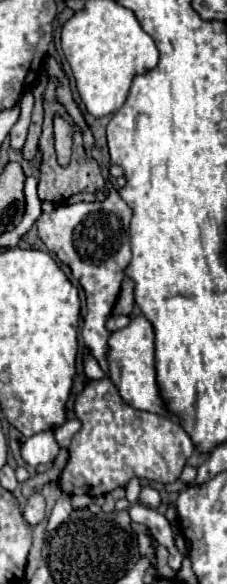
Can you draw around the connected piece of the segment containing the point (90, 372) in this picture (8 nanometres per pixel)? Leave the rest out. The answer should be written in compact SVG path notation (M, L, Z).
M86 354L86 360L84 360L84 372L86 372L86 376L90 378L90 380L102 380L106 374L100 370L100 366L98 366L98 362L90 356L90 354Z

